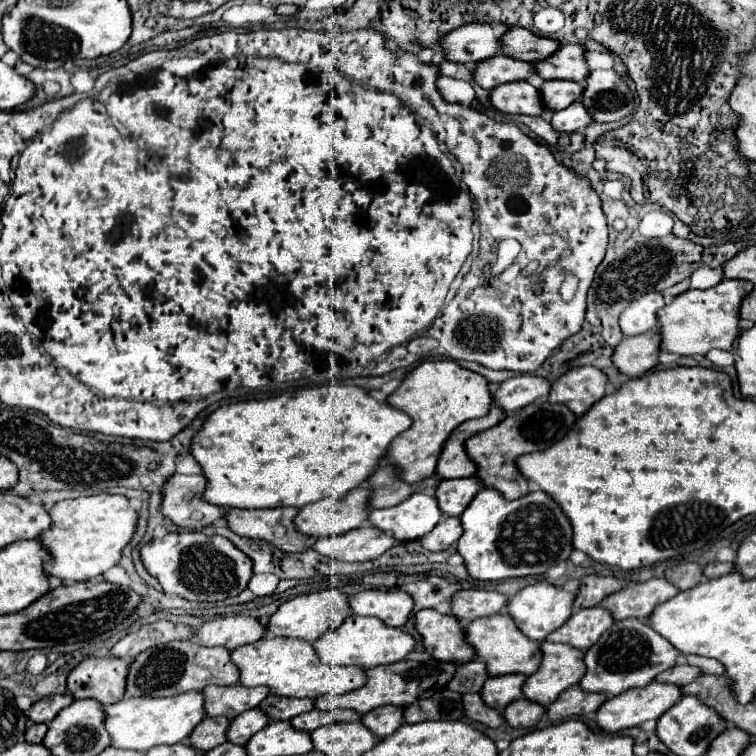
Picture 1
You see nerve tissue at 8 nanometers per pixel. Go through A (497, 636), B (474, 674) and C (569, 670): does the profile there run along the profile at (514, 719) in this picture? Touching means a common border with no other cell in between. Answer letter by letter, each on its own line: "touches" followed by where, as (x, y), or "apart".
A: apart
B: apart
C: touches (534, 701)

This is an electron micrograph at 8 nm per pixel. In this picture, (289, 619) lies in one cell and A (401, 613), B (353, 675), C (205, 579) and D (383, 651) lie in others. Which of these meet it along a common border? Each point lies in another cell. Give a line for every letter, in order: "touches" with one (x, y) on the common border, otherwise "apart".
A: touches (350, 605)
B: touches (290, 637)
C: apart
D: touches (332, 628)

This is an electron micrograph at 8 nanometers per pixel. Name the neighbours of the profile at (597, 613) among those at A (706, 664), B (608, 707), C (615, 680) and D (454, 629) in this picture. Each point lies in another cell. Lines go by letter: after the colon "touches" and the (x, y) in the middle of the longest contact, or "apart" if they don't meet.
A: apart
B: apart
C: touches (600, 636)
D: apart

